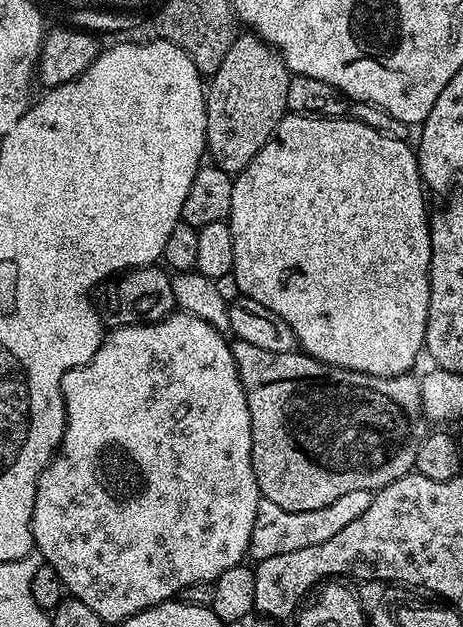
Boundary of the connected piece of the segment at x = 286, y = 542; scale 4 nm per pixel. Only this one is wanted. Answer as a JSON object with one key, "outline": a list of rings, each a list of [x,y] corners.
{"outline":[[[349,491],[341,495],[341,499],[333,499],[329,507],[317,507],[317,511],[285,511],[285,507],[277,507],[277,503],[260,500],[257,519],[253,519],[253,535],[247,548],[250,560],[258,563],[273,559],[273,555],[285,555],[285,551],[301,551],[301,547],[326,543],[369,508],[372,496],[372,491]]]}

